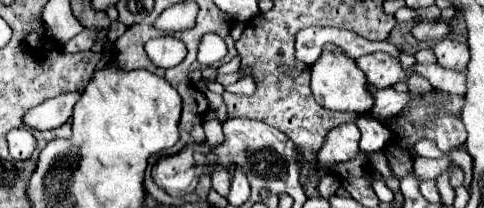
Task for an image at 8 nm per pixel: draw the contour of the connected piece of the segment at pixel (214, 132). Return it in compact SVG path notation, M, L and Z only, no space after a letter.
M210 112L210 120L204 122L204 132L206 132L206 142L216 148L222 142L222 124L216 120L216 114Z

